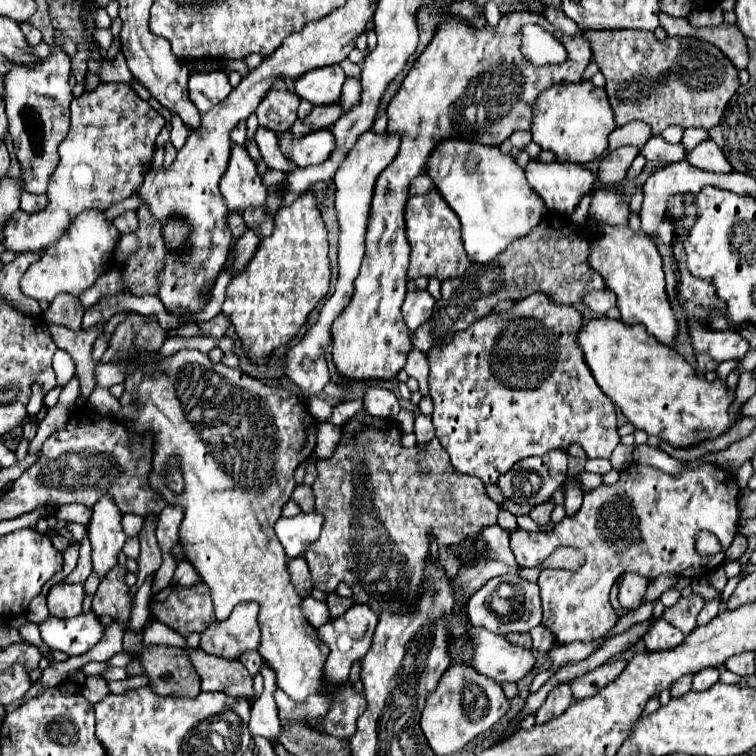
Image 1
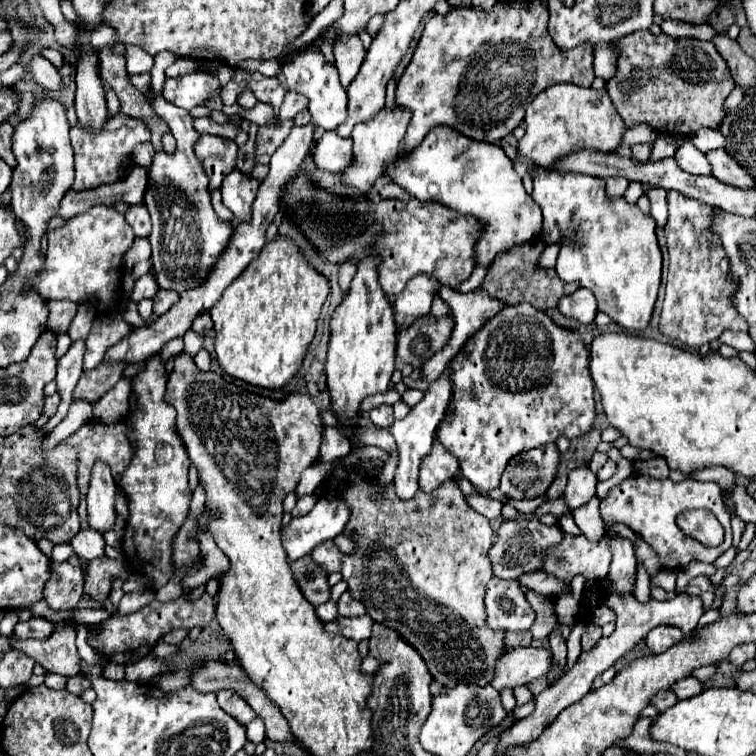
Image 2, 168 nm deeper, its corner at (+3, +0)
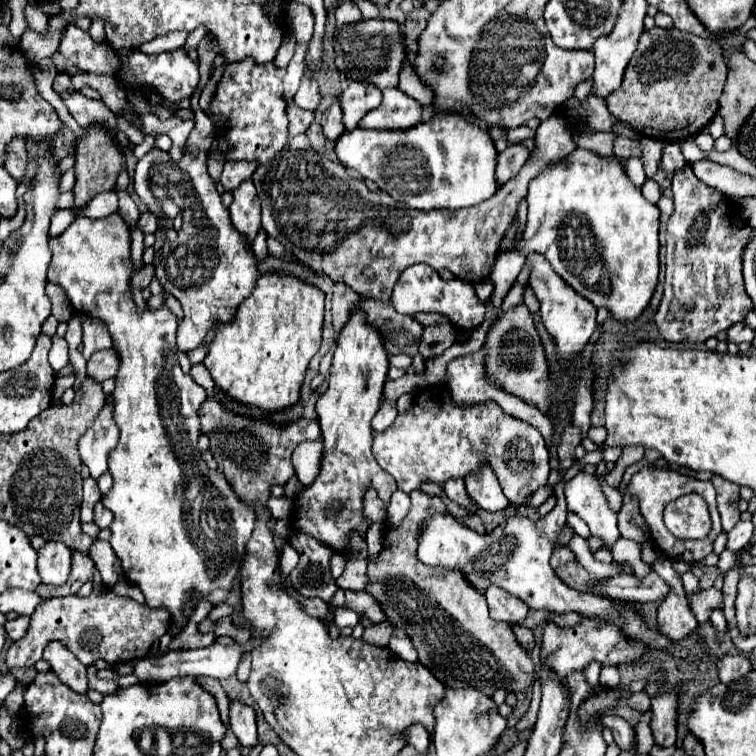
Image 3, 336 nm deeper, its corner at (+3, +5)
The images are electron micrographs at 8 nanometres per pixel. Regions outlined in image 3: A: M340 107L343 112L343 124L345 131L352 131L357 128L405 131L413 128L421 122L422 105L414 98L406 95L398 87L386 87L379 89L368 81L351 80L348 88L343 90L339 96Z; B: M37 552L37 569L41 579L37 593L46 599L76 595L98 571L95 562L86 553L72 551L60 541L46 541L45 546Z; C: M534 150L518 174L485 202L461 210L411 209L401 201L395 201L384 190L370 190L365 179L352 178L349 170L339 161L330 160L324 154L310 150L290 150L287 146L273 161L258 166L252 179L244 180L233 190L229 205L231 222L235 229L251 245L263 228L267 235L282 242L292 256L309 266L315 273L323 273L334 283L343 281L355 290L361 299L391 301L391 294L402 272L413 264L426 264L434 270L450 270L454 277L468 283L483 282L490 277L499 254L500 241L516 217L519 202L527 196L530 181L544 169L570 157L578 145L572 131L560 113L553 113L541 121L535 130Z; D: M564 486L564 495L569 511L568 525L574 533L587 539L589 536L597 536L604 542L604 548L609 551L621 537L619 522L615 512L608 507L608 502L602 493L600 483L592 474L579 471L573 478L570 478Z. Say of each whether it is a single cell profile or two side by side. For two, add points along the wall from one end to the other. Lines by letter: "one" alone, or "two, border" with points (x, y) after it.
A: two, border (382, 89), (381, 101), (358, 121), (357, 127)
B: two, border (73, 551), (68, 579), (58, 586), (41, 583)
C: two, border (251, 179), (260, 200), (260, 225), (262, 227)
D: two, border (569, 513), (575, 513), (586, 524), (591, 534)

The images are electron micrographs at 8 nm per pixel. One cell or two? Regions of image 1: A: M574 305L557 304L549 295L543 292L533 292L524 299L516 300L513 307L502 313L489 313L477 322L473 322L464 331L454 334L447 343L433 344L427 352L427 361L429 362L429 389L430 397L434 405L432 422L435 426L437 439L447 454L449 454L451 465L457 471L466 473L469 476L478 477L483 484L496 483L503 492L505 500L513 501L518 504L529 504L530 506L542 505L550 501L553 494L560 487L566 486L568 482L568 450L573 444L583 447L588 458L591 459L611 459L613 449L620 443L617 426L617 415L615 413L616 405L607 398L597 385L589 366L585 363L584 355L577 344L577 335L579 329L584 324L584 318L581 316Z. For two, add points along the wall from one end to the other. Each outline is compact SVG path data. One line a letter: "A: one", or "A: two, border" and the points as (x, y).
A: two, border (567, 452), (557, 448), (541, 456), (527, 456), (515, 462), (494, 482)

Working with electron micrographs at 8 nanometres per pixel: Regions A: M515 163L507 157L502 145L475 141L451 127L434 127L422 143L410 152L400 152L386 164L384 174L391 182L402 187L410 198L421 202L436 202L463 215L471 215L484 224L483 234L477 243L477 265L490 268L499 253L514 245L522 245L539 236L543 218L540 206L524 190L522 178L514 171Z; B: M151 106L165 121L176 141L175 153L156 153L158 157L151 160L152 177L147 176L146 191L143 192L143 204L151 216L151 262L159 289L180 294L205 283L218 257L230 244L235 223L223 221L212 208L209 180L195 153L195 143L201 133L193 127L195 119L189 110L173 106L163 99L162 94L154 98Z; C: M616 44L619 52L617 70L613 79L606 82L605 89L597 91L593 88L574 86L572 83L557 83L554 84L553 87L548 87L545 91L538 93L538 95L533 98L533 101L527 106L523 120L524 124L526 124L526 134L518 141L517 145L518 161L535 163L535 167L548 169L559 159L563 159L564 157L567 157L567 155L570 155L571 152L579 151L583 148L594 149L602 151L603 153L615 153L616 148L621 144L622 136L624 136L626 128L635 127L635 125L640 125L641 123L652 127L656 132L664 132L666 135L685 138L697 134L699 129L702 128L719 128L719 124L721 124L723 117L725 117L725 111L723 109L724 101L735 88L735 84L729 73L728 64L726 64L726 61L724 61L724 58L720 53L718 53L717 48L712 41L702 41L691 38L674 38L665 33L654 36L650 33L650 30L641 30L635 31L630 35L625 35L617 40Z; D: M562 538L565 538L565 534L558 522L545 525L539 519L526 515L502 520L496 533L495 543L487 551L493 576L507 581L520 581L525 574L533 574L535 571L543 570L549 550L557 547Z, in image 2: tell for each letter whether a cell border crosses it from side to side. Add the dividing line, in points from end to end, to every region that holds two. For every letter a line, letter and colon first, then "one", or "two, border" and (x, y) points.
A: one
B: one
C: two, border (605, 89), (615, 111), (626, 127)
D: one

